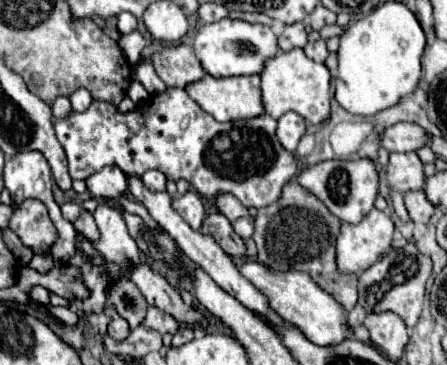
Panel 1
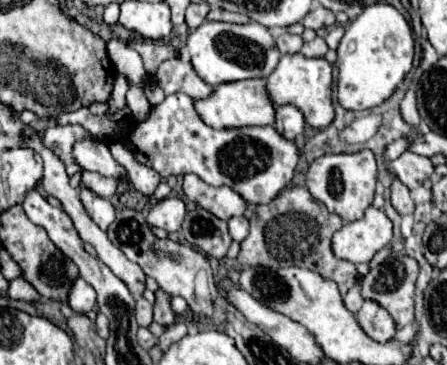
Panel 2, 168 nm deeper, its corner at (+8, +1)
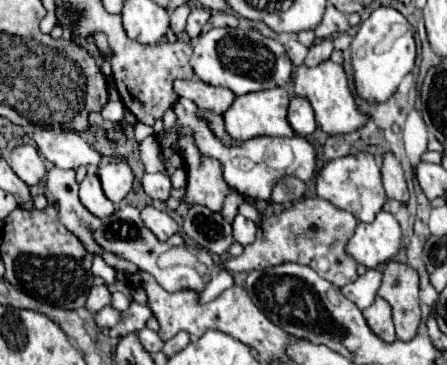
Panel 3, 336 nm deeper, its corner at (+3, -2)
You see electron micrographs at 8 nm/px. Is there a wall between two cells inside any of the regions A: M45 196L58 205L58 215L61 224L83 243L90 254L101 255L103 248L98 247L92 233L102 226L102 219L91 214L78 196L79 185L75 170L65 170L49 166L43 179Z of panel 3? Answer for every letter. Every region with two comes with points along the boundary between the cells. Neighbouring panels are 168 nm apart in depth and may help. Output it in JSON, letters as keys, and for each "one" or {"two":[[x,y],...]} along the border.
{"A":"one"}

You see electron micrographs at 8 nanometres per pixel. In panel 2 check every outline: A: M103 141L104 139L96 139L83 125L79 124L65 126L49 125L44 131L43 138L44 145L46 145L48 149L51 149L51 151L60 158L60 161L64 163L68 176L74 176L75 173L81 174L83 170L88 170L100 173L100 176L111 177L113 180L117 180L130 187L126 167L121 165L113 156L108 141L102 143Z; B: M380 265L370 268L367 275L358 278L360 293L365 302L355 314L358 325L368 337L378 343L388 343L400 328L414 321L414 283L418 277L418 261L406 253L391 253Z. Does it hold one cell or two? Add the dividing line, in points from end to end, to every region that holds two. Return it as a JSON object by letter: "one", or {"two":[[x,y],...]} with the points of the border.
{"A":{"two":[[95,139],[81,140],[74,147],[74,158],[83,169]]},"B":{"two":[[365,301],[374,300],[378,303],[391,317],[397,329]]}}

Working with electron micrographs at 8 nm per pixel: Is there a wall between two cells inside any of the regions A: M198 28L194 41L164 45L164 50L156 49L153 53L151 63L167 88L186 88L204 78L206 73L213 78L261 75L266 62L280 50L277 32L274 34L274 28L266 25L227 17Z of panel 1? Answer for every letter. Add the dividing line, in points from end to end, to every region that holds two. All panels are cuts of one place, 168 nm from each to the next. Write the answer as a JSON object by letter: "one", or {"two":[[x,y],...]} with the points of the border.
{"A":{"two":[[190,42],[189,44],[194,55],[206,72]]}}

